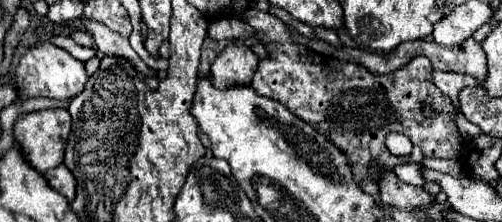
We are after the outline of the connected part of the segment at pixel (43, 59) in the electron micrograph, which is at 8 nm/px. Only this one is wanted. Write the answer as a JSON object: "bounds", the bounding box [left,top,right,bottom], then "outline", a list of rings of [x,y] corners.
{"bounds":[16,41,88,103],"outline":[[[36,41],[20,59],[16,69],[16,85],[18,97],[16,101],[22,103],[32,97],[50,97],[50,99],[68,99],[76,97],[86,83],[88,75],[84,71],[84,63],[76,61],[68,51],[60,49],[50,41]]]}

